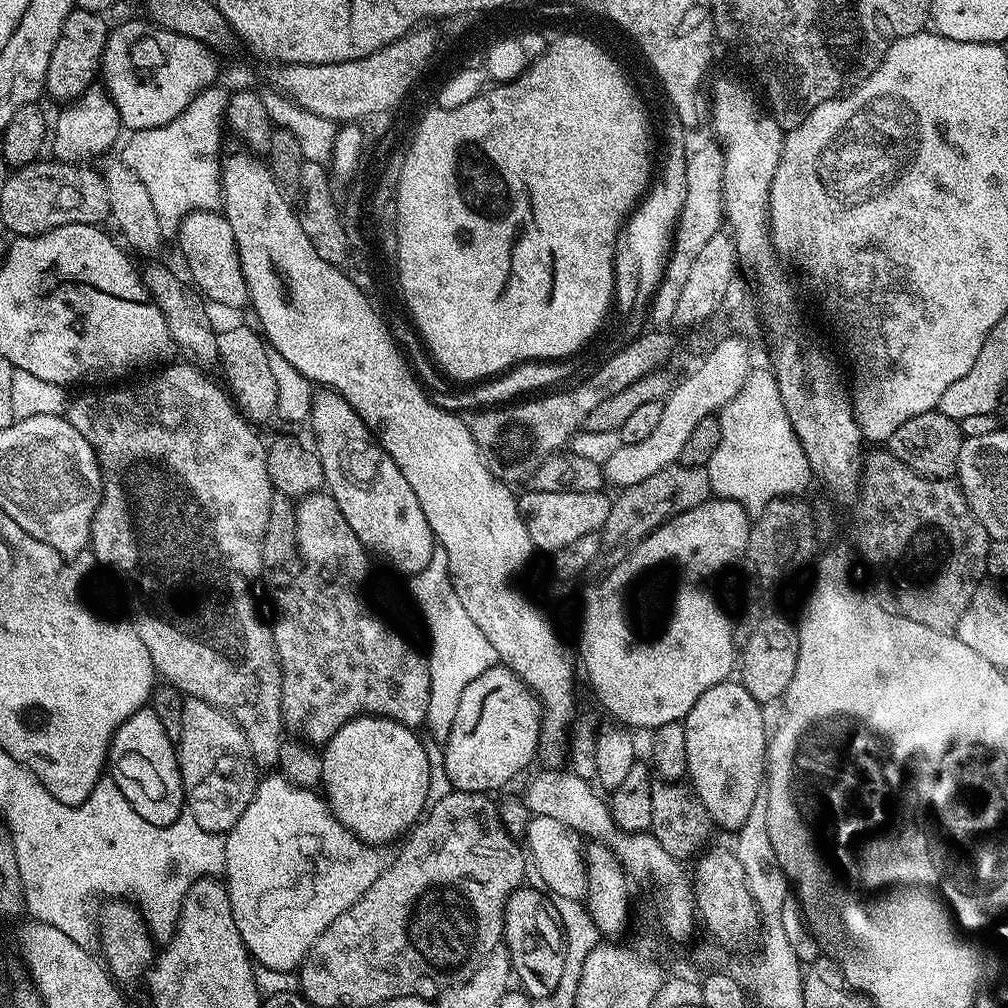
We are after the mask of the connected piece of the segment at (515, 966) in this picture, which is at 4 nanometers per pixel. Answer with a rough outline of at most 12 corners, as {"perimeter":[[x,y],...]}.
{"perimeter":[[539,887],[515,888],[502,944],[519,987],[553,997],[565,938]]}

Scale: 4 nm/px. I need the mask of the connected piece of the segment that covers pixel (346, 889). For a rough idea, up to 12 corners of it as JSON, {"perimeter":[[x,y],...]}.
{"perimeter":[[257,783],[224,836],[249,956],[299,969],[386,867],[319,791]]}

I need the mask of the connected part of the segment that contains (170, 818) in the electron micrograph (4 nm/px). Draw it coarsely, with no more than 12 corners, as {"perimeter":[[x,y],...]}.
{"perimeter":[[152,706],[118,726],[107,767],[154,826],[186,801],[178,748]]}

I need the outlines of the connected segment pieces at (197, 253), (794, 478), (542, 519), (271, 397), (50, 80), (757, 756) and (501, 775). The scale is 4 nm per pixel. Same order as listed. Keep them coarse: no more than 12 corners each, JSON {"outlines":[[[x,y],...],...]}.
{"outlines":[[[219,211],[180,221],[180,252],[205,301],[248,304],[234,230]],[[771,367],[720,409],[706,471],[759,514],[814,484]],[[604,490],[519,493],[533,549],[547,554],[599,533]],[[236,324],[216,341],[223,383],[249,421],[276,416],[266,341]],[[75,7],[54,42],[44,87],[72,102],[93,87],[110,31]],[[729,678],[682,721],[686,776],[717,829],[765,787],[761,703]],[[506,666],[466,686],[442,745],[457,792],[495,793],[540,748]]]}

